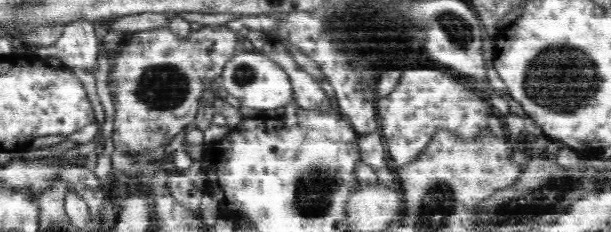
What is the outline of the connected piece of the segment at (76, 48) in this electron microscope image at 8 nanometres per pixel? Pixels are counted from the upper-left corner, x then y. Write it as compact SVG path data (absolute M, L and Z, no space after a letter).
M71 22L55 46L38 47L35 51L39 57L55 57L71 68L89 72L93 72L97 66L97 52L99 47L92 22Z

